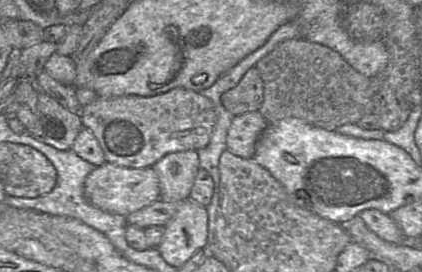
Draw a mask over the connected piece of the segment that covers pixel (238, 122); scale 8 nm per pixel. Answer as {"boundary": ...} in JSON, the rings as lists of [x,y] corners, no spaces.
{"boundary":[[[259,110],[235,115],[227,132],[226,150],[243,159],[253,158],[256,143],[267,125]]]}

